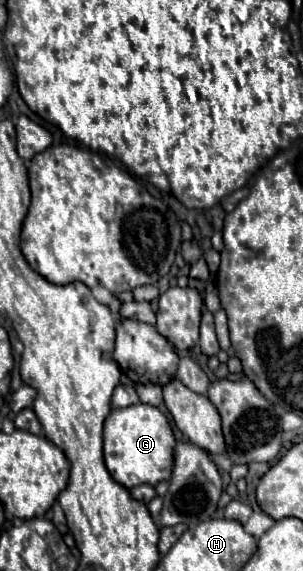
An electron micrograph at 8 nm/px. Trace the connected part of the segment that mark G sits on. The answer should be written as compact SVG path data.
M137 403L125 409L111 409L105 421L105 465L111 477L123 487L131 489L143 483L157 485L171 477L171 463L175 457L175 435L167 417L153 405Z

